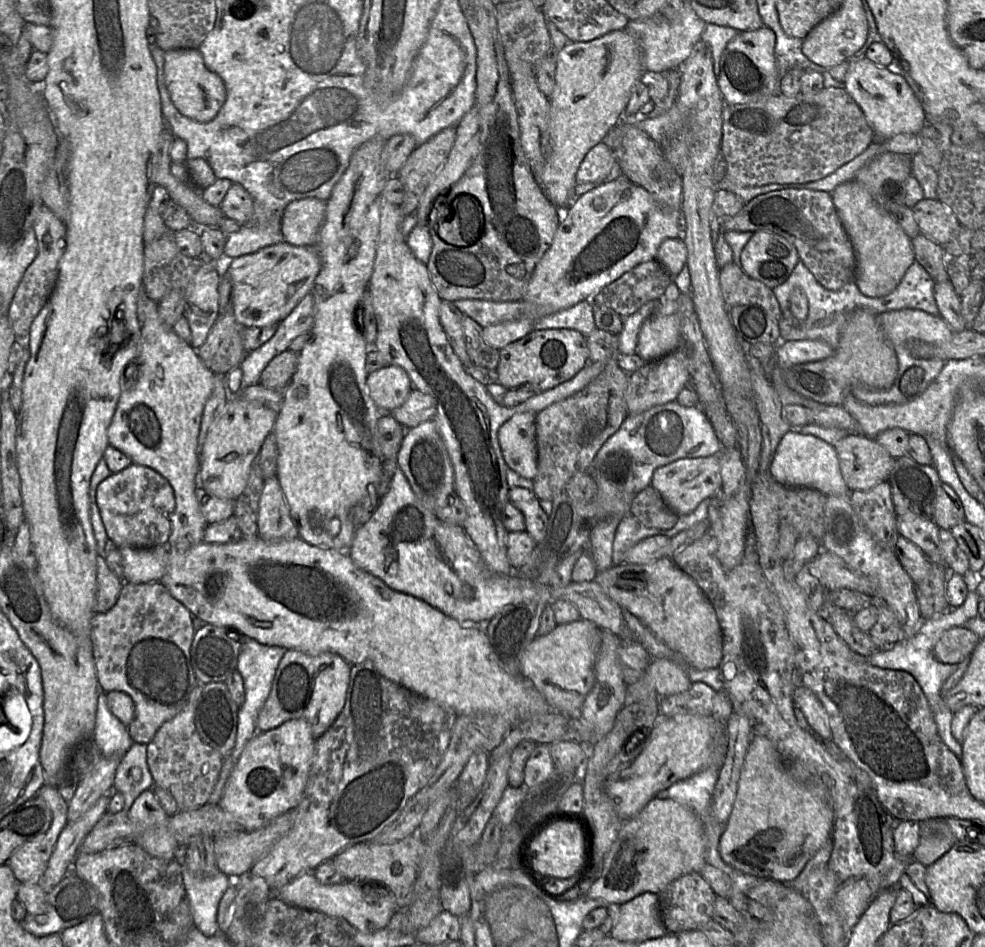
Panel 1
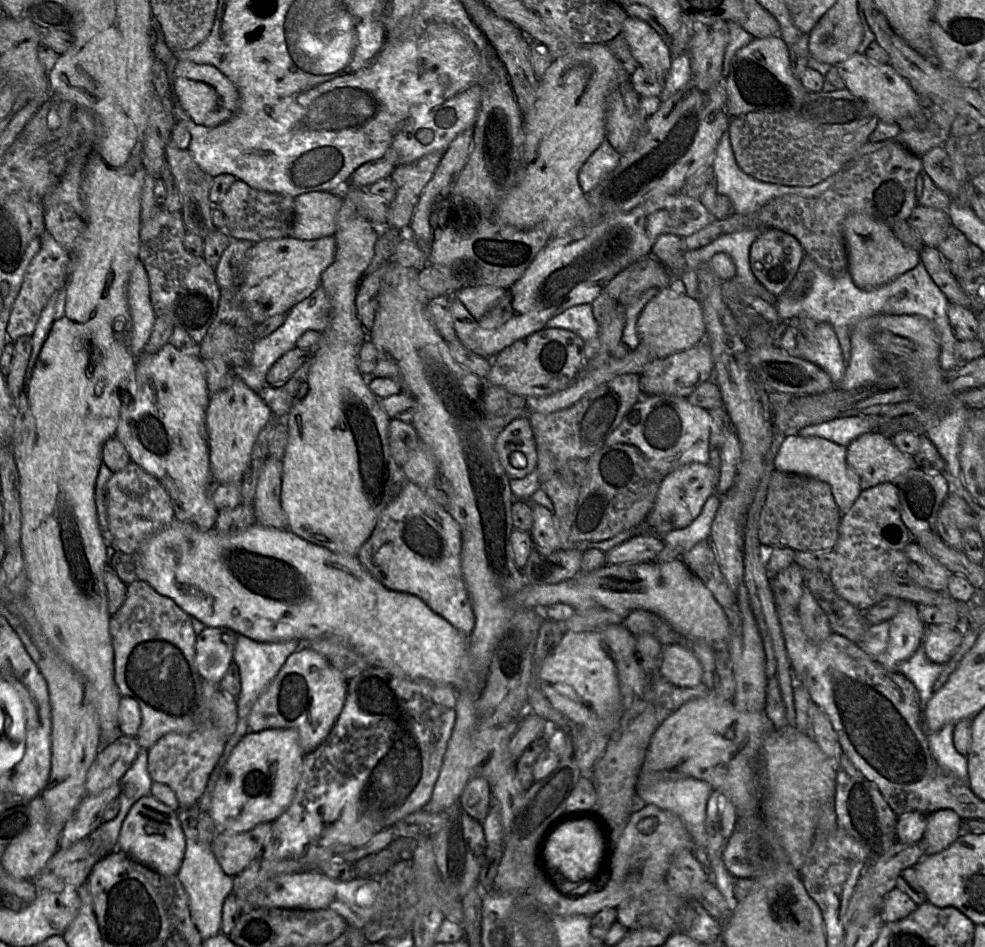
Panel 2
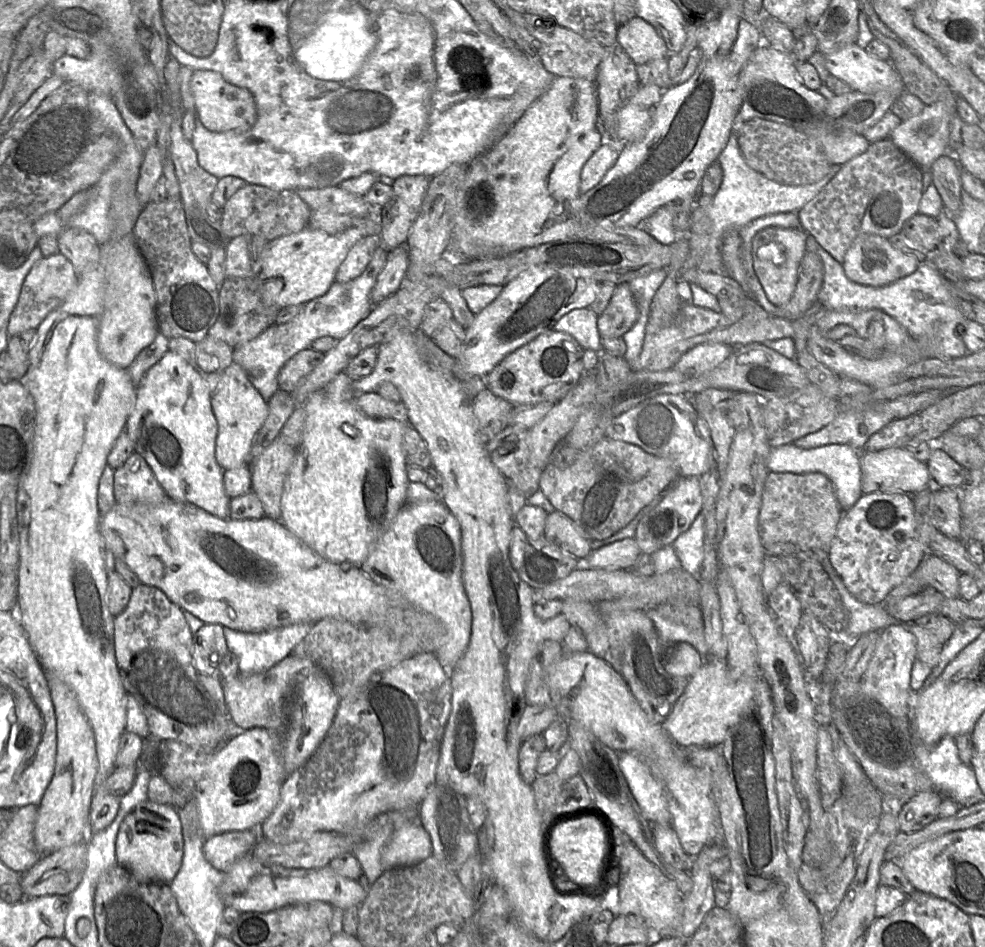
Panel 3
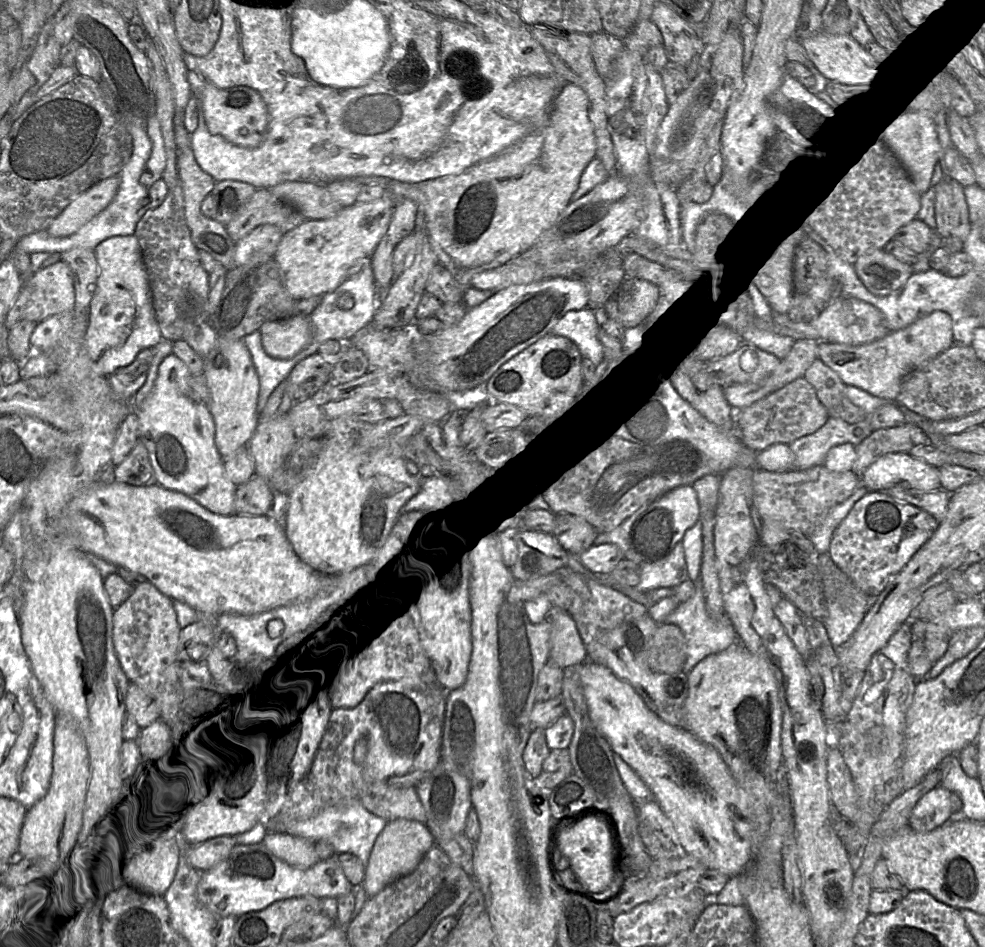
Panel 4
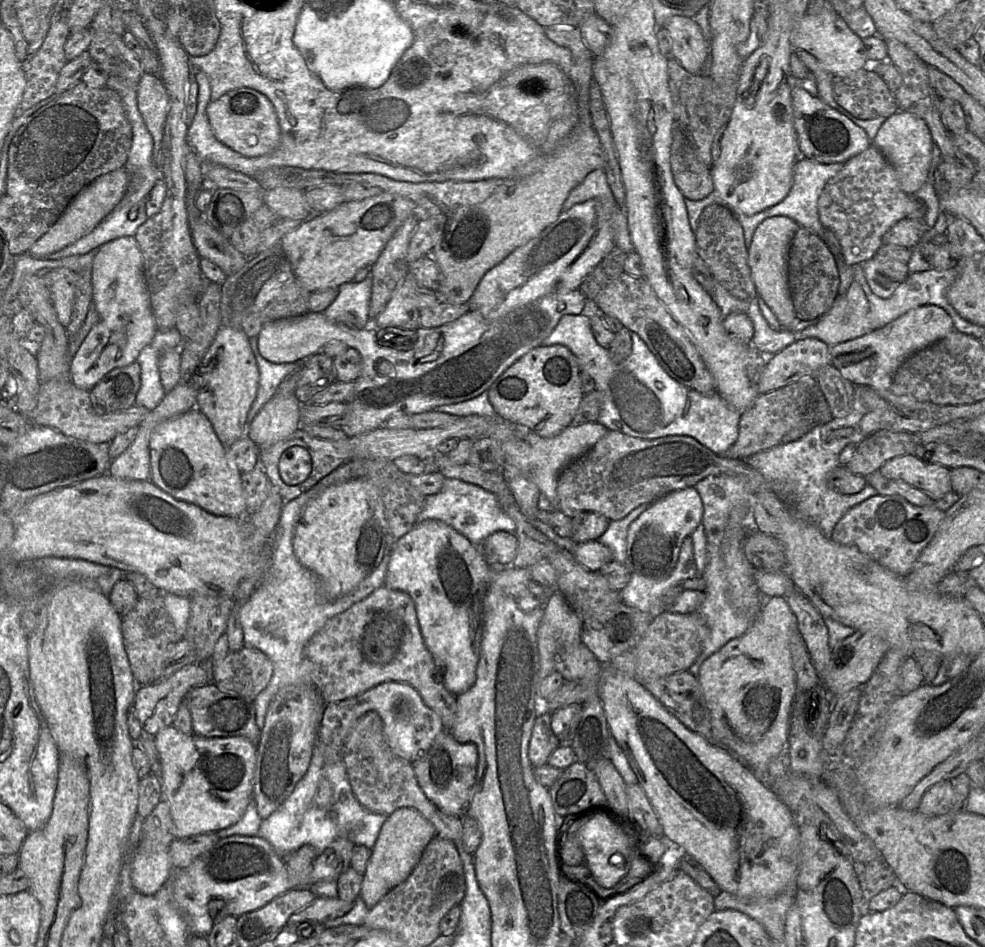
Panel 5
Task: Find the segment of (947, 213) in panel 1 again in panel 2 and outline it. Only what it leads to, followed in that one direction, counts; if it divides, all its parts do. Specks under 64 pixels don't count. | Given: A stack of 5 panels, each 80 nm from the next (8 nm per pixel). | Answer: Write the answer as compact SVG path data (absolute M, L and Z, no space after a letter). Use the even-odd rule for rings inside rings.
M917 204L907 222L920 235L925 246L938 247L945 239L951 221L947 210Z

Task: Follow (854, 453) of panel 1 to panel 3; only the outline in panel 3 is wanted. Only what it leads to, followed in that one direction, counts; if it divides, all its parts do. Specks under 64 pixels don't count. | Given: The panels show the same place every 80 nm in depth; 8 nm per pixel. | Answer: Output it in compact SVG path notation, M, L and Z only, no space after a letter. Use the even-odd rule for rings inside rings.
M888 448L880 451L859 451L861 465L861 491L903 492L912 494L928 488L932 483L927 464L918 461L903 448Z

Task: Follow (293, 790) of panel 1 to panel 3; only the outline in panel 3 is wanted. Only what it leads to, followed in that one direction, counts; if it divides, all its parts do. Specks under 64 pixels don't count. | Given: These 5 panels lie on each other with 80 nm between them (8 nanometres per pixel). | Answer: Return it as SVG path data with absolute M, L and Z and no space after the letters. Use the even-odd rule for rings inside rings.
M264 728L241 730L239 734L219 746L210 757L209 763L194 790L199 817L205 837L255 828L272 813L278 803L280 789L287 778L277 737Z

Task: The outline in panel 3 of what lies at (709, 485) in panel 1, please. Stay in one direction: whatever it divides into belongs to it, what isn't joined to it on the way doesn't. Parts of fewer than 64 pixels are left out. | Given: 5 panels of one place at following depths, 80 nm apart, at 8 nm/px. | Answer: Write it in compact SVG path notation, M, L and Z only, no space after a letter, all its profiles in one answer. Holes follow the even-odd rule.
M682 476L664 491L660 501L639 522L635 540L642 554L654 554L656 551L672 546L676 538L686 531L697 515L703 503L701 477Z

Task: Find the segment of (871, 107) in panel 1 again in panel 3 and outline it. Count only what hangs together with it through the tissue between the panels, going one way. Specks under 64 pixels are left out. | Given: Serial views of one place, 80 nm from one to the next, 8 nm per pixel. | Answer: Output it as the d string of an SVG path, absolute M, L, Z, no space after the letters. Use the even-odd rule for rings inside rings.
M856 43L824 55L824 59L829 73L846 82L853 91L905 91L902 79L891 61L868 54L865 48Z

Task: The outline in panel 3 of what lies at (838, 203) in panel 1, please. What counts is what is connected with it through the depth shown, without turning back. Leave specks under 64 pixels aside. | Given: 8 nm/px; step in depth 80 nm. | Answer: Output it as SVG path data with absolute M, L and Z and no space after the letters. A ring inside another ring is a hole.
M861 234L848 249L842 265L845 274L853 282L871 287L881 287L912 274L917 269L919 260L895 248L888 238L875 234Z

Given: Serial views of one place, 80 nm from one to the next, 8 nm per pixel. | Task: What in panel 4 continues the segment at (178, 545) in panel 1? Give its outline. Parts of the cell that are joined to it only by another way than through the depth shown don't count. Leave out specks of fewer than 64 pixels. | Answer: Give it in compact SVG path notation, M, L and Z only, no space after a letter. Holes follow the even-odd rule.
M173 353L161 362L153 390L137 411L138 439L147 449L157 484L190 497L215 514L235 515L237 486L227 478L225 460L217 449L214 418L203 402L193 401L185 395L191 376L186 364Z

